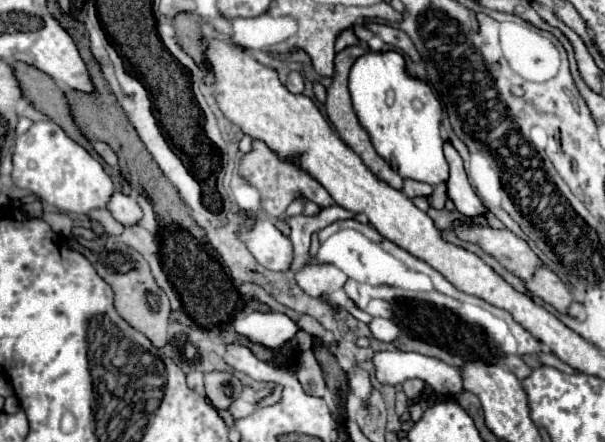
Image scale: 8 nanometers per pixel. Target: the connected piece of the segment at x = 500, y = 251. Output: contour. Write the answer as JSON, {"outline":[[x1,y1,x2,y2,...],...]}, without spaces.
{"outline":[[457,223,455,231,461,239,477,243,485,253,493,255,505,269,513,271,523,281,531,281,535,271,543,265,541,259,527,245,527,241,513,235,509,229,491,229,473,223]]}

